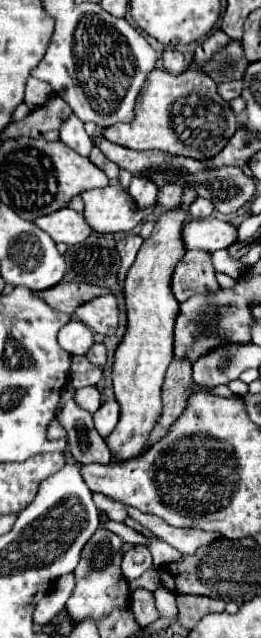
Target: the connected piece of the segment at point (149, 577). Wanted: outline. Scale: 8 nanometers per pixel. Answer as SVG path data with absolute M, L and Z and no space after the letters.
M152 565L142 577L130 581L130 593L136 589L148 589L148 591L156 591L160 587L160 575L158 575L158 567Z

